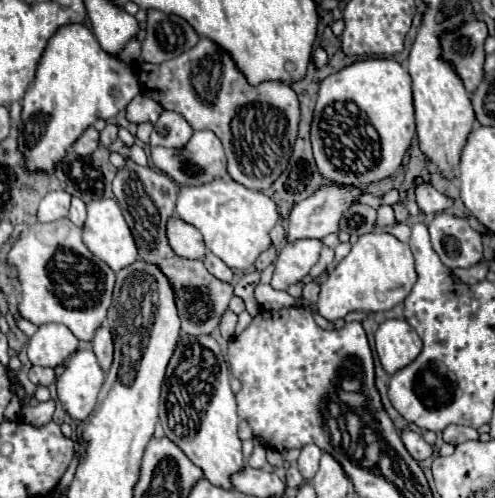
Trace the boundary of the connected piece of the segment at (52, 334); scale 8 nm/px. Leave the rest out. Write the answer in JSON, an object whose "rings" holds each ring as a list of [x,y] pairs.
{"rings":[[[55,322],[39,326],[39,330],[29,338],[27,344],[29,362],[49,368],[63,364],[75,350],[77,338],[73,336],[73,332],[67,326]]]}

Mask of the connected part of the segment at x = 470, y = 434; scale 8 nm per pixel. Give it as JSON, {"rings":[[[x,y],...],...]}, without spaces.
{"rings":[[[451,424],[451,426],[447,426],[443,430],[443,440],[453,444],[453,446],[463,444],[467,440],[477,440],[477,438],[479,438],[479,432],[475,428],[469,428],[469,426],[455,426],[455,424]]]}

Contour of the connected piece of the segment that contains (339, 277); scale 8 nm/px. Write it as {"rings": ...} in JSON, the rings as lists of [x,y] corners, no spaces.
{"rings":[[[389,232],[363,234],[353,244],[351,252],[341,260],[341,264],[331,272],[329,280],[321,284],[317,308],[319,314],[331,322],[345,318],[349,312],[355,310],[365,310],[365,312],[391,310],[393,306],[405,300],[415,280],[417,272],[409,244],[399,242]]]}

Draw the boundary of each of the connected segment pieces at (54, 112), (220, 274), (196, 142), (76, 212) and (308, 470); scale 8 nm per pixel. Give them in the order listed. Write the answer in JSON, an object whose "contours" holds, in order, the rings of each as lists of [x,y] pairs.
{"contours":[[[[65,24],[57,28],[57,32],[49,38],[45,52],[37,64],[35,80],[31,82],[25,98],[23,98],[23,122],[19,130],[19,150],[27,160],[29,170],[45,170],[53,172],[55,164],[67,154],[67,148],[85,132],[85,128],[93,126],[97,118],[111,120],[117,112],[125,110],[127,104],[141,92],[135,70],[121,62],[119,58],[109,56],[101,50],[93,30],[87,24]]],[[[207,252],[207,256],[205,256],[205,266],[207,266],[207,270],[209,270],[215,278],[219,278],[219,280],[223,280],[223,282],[231,282],[231,280],[233,280],[231,268],[229,268],[221,258],[217,258],[217,256],[211,254],[211,252]]],[[[195,130],[185,148],[163,148],[163,146],[151,148],[151,160],[163,174],[167,174],[171,180],[183,186],[201,186],[215,180],[217,178],[215,162],[219,162],[219,178],[227,176],[227,160],[225,160],[221,140],[209,130]]],[[[73,196],[73,198],[71,198],[71,208],[69,208],[69,220],[81,228],[83,222],[85,222],[85,216],[87,216],[85,202],[79,200],[77,196]]],[[[307,444],[301,448],[299,460],[297,460],[297,468],[303,474],[305,480],[311,480],[319,468],[319,460],[321,460],[321,448],[315,444]]]]}

